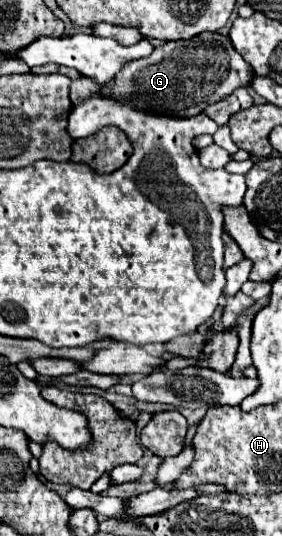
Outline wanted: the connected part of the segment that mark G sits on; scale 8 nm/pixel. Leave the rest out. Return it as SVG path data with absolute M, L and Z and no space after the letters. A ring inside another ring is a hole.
M203 32L191 40L171 40L153 50L151 56L125 62L123 68L107 84L99 86L91 78L79 76L71 82L69 96L71 102L83 104L93 94L115 98L131 106L133 110L163 114L173 118L191 118L205 110L207 104L213 104L219 98L225 98L239 86L247 86L255 74L245 64L245 60L231 46L229 36L217 32ZM203 60L203 64L199 64ZM209 62L209 64L207 64Z

